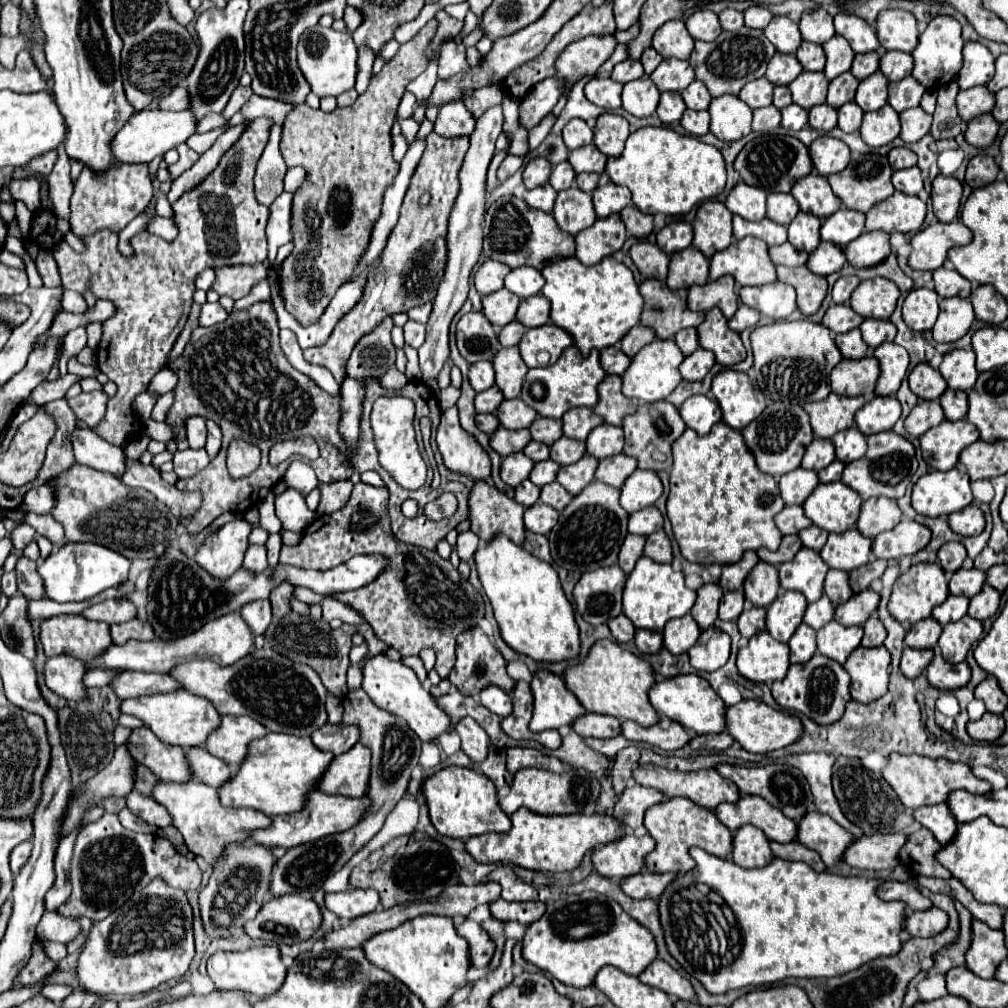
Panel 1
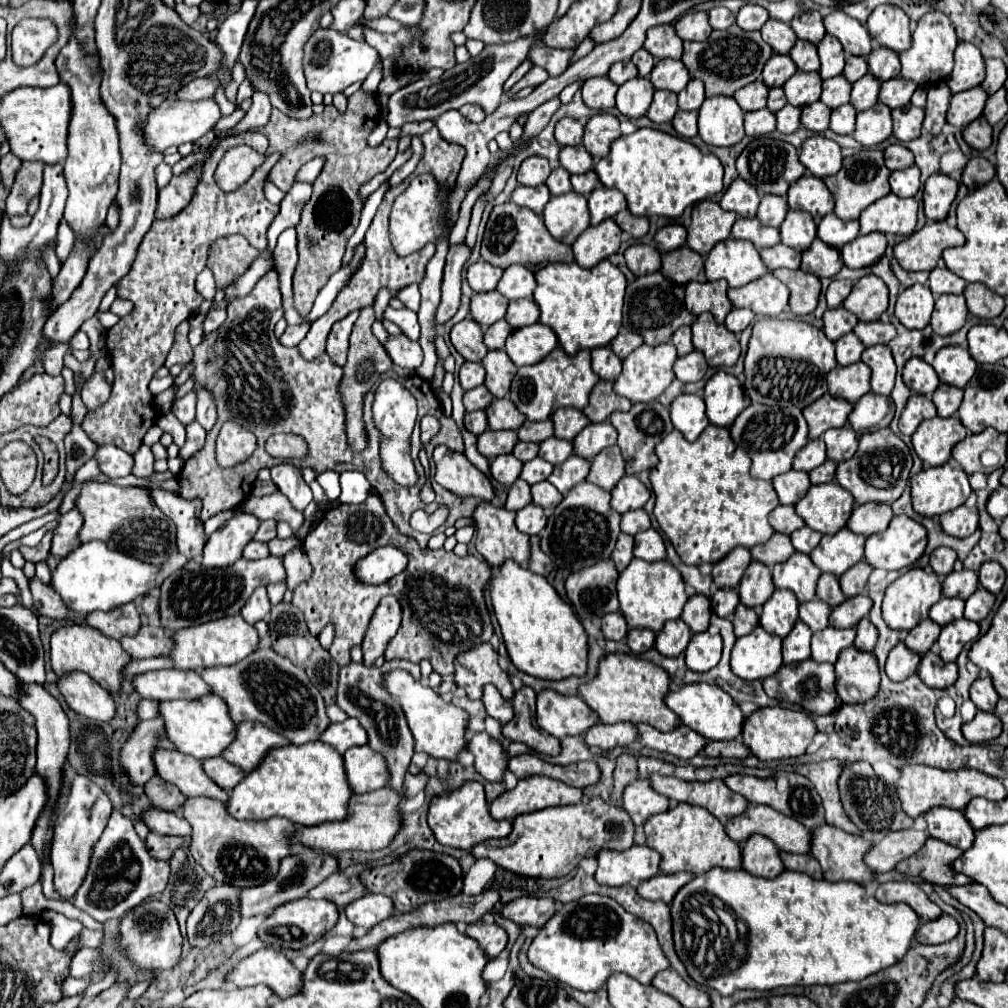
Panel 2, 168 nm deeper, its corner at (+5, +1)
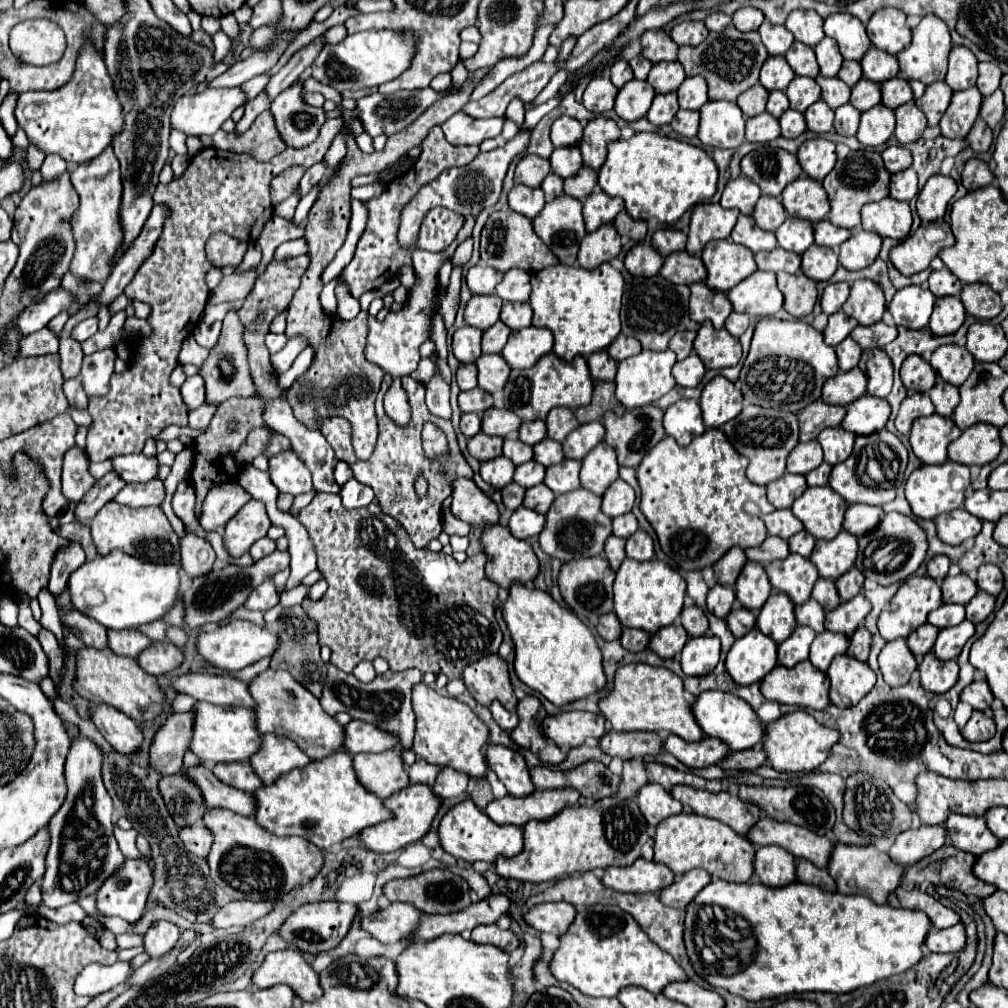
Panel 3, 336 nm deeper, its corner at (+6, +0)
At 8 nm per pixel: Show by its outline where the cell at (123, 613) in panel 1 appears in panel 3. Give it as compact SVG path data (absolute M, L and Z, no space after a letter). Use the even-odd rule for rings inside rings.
M122 629L122 631L108 631L108 647L116 655L136 657L142 649L146 649L152 641L140 633L138 629Z

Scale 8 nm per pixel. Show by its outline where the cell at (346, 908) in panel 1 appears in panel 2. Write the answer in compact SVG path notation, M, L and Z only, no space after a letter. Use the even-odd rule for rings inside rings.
M365 894L345 908L347 918L361 930L371 930L379 922L393 916L393 900L383 894Z

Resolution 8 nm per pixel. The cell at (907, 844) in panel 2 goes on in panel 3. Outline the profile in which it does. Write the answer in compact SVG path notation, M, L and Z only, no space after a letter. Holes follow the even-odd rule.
M920 825L918 829L908 829L894 839L888 855L896 865L910 867L922 857L928 857L944 845L946 829L944 825Z

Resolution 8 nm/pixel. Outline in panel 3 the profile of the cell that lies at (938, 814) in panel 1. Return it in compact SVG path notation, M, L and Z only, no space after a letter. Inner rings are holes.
M952 815L944 823L948 829L948 837L956 849L980 855L988 849L994 849L1000 841L990 833L986 827L984 817L964 817L964 815Z

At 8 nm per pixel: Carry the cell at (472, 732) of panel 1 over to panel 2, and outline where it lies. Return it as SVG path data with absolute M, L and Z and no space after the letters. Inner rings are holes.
M479 732L469 740L467 746L475 756L477 772L489 782L503 782L507 772L509 756L505 754L499 740L493 740L487 732Z

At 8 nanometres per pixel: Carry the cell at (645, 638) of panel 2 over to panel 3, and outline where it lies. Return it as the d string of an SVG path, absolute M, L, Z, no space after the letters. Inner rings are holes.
M624 629L622 631L622 637L620 637L620 643L624 649L632 651L632 653L638 653L638 651L644 651L650 643L650 635L644 633L642 629Z

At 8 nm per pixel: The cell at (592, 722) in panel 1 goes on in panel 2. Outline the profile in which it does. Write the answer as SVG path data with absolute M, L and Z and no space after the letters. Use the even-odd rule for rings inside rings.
M621 722L621 724L595 724L591 732L585 732L585 742L591 748L603 748L611 750L615 746L629 748L631 744L637 742L637 726L631 722Z

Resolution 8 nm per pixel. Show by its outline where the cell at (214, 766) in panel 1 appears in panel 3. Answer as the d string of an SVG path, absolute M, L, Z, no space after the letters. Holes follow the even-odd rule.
M244 761L244 763L218 763L214 769L214 775L230 785L230 787L236 787L240 791L246 791L246 793L252 793L254 789L262 787L262 781L258 779L258 775L252 771L252 767Z

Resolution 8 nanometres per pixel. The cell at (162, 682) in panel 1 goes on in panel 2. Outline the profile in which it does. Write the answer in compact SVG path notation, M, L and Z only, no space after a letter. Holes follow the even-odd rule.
M155 670L135 676L135 688L153 700L197 700L211 694L209 684L193 670Z

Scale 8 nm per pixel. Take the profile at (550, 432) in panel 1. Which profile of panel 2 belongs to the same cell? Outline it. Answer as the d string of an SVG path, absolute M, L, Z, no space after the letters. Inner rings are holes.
M525 420L525 424L519 428L519 440L521 442L543 442L549 436L553 436L553 422L543 420L543 422L531 422Z

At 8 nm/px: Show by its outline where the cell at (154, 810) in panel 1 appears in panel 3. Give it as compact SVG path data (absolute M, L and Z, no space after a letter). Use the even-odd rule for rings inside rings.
M196 823L192 827L182 827L182 829L178 829L178 833L180 833L180 841L184 843L186 851L206 859L210 845L212 845L212 835L202 823Z

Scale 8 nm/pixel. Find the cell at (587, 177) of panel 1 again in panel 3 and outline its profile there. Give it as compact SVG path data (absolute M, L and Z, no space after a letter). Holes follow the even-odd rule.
M582 167L576 175L564 179L564 193L584 201L594 191L596 183L598 183L598 173L588 167Z

